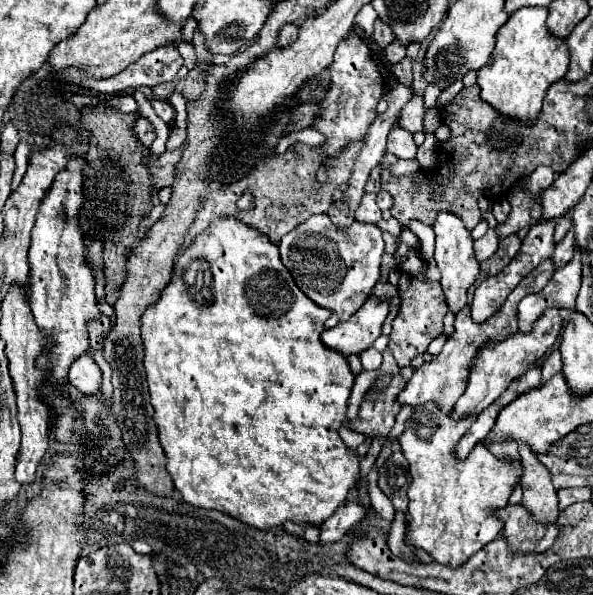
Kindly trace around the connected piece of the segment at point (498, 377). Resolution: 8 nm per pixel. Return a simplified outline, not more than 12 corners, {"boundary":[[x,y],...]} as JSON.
{"boundary":[[561,309],[489,343],[453,417],[481,413],[559,339]]}

